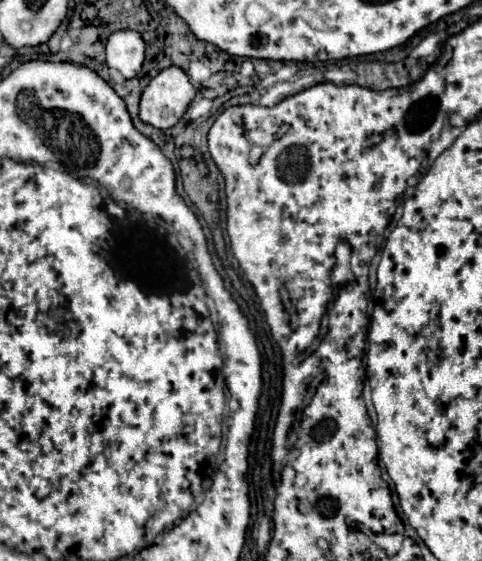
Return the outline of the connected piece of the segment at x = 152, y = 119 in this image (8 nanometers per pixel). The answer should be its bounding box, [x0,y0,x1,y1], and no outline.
[140,67,194,129]

